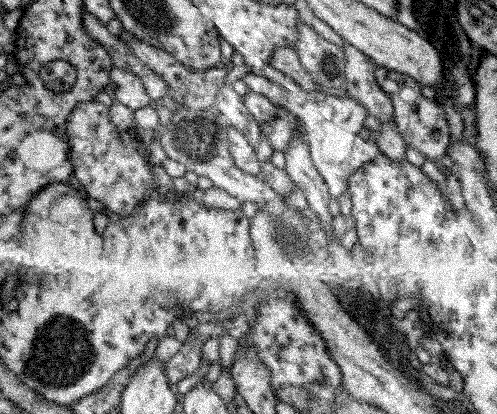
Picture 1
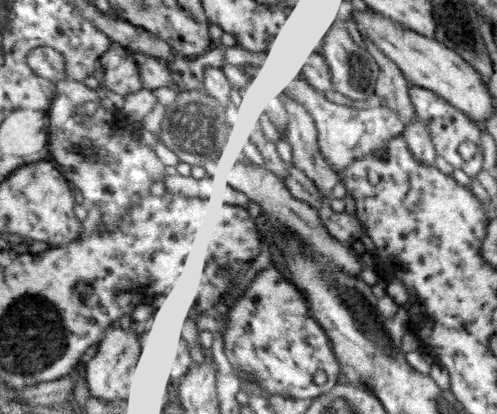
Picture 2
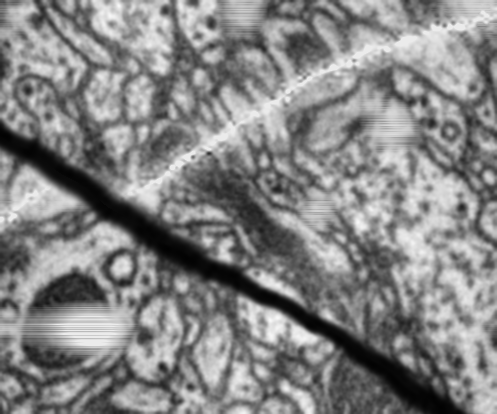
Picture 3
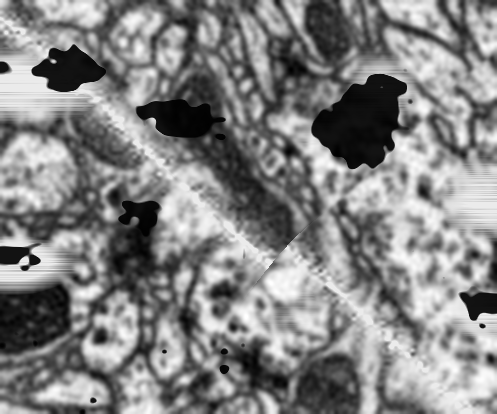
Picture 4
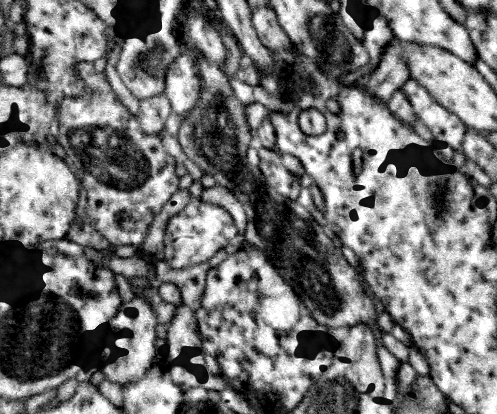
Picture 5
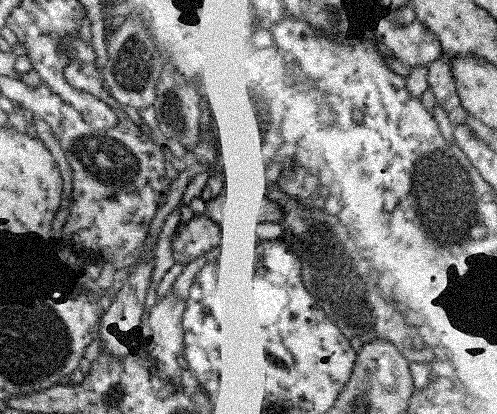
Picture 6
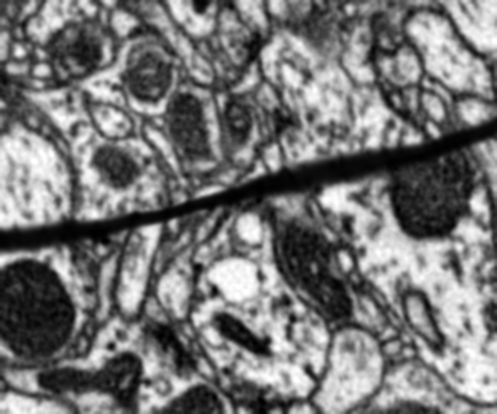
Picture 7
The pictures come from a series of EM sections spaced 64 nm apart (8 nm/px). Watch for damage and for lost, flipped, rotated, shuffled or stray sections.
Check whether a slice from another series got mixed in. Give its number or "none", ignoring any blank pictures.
none

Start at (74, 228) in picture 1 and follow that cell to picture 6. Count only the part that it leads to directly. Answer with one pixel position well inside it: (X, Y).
(22, 186)

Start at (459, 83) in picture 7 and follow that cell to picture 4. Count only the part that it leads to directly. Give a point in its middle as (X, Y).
(407, 0)

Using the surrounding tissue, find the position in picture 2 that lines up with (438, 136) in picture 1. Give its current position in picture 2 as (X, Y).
(470, 152)

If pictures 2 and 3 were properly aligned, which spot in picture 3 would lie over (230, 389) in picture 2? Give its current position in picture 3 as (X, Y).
(242, 355)

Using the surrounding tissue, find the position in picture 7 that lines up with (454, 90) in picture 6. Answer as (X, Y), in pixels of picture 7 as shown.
(447, 119)

